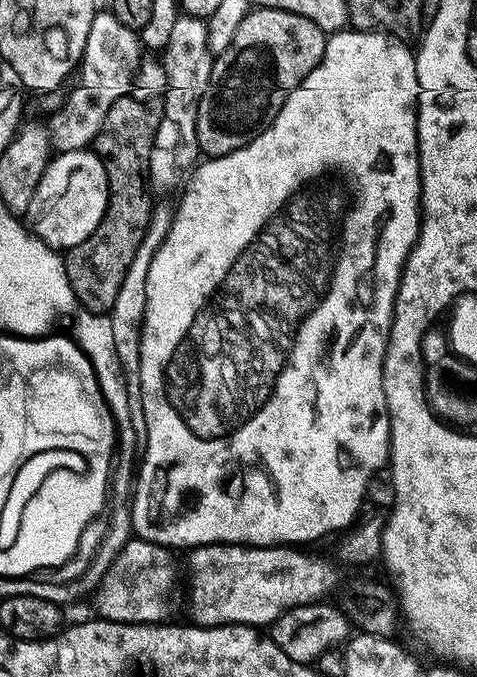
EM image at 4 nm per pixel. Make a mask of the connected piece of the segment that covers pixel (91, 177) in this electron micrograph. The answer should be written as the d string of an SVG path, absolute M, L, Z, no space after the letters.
M79 148L49 159L45 172L30 198L26 224L33 236L57 250L71 250L86 242L102 222L108 205L108 179L95 151Z

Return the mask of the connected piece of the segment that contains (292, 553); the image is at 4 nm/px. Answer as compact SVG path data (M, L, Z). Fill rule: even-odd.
M205 544L203 548L193 548L187 553L188 556L188 608L197 625L202 628L216 628L220 624L250 624L253 626L270 626L286 610L294 606L306 606L323 601L328 590L336 582L336 572L324 560L316 556L307 556L307 551L296 546L277 546L274 548L254 548L243 544Z

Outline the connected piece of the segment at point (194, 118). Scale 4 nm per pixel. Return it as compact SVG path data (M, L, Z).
M177 15L174 26L169 30L169 44L162 51L162 63L166 70L166 90L162 97L162 115L158 122L158 130L154 138L154 146L150 150L150 170L148 183L153 193L172 192L176 187L189 179L202 153L198 146L198 102L202 94L206 94L206 86L210 82L214 54L208 49L208 26L197 16Z

